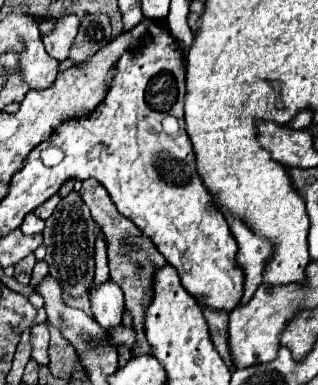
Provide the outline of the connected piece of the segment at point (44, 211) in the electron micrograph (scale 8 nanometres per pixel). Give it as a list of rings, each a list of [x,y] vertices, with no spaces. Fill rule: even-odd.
[[[56,194],[56,196],[52,196],[52,198],[48,198],[44,204],[40,204],[40,208],[36,208],[36,216],[40,216],[42,220],[46,220],[50,214],[52,214],[52,210],[56,208],[56,204],[60,202],[60,196]]]

